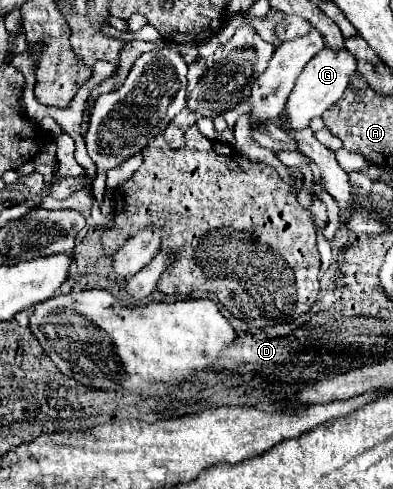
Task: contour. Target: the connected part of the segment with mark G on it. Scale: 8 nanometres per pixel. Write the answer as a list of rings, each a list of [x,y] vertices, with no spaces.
[[[322,49],[318,55],[314,55],[306,63],[304,71],[298,75],[296,85],[294,85],[294,89],[292,89],[288,101],[286,101],[284,115],[280,117],[280,123],[288,125],[290,129],[304,129],[304,127],[308,127],[312,117],[322,115],[328,107],[332,107],[342,97],[342,93],[346,91],[354,71],[356,71],[356,61],[354,61],[354,57],[346,49],[342,49],[342,51]]]

